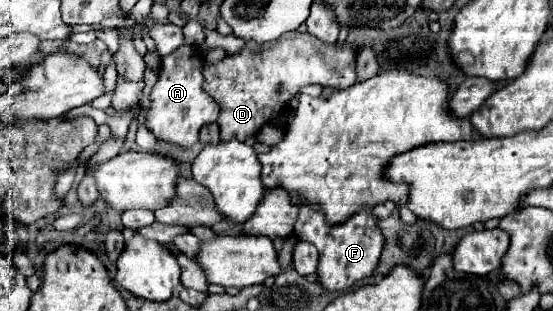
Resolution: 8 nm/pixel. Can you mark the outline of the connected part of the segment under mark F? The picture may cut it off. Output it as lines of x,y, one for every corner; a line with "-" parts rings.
304,204
304,208
300,208
300,212
298,212
298,220
294,224
294,234
298,236
298,240
306,240
318,248
320,284
330,292
346,290
354,282
368,278
374,272
378,258
382,254
382,246
384,246
382,230
378,228
372,208
358,210
358,214
350,216
342,224
328,224
320,208
316,208
312,204

